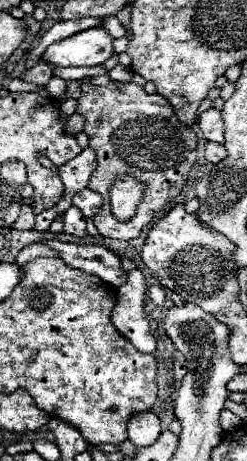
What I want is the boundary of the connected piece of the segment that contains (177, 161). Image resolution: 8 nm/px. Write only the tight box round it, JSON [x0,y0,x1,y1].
[77,81,197,239]

